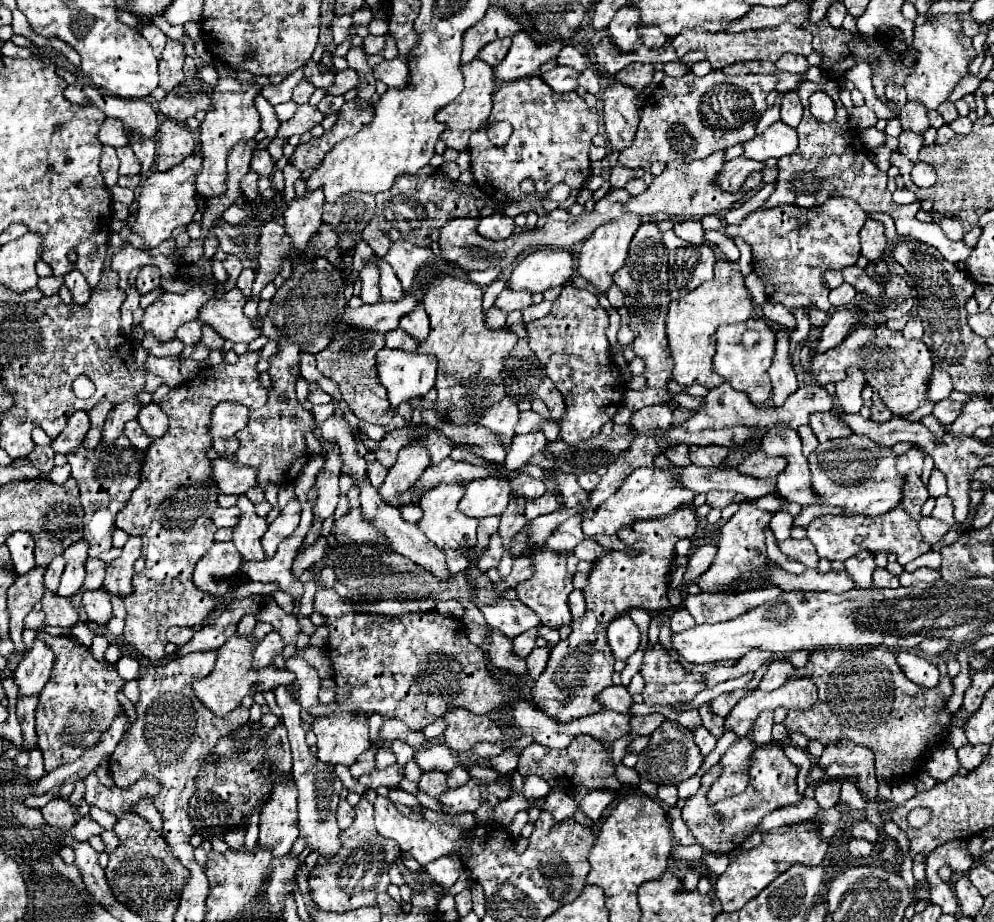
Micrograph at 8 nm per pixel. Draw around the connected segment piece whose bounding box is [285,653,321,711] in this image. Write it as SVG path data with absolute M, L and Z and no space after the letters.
M295 653L291 659L287 659L285 665L297 677L297 683L299 683L299 703L301 703L301 707L305 711L309 711L311 707L321 705L319 703L321 679L319 679L317 671L309 663L305 663L299 653Z

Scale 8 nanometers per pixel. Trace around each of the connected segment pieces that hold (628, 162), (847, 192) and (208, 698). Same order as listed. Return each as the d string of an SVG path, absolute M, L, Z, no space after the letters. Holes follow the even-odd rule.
M689 71L683 77L665 77L659 87L647 97L643 115L639 121L639 129L635 135L635 141L629 149L625 149L619 155L619 165L625 165L629 169L643 169L643 163L669 163L669 161L695 161L705 159L717 149L727 149L737 143L745 143L755 137L755 125L761 119L763 111L767 109L767 93L775 89L777 75L727 75L723 71L711 71L705 77L697 77L693 71Z
M829 79L825 85L815 85L811 81L803 81L799 85L797 93L805 107L805 115L797 127L799 151L789 157L779 159L779 163L777 163L779 177L775 183L775 191L767 199L765 207L777 207L777 205L785 205L785 203L799 205L799 207L815 207L815 205L825 203L827 197L851 197L853 201L857 201L861 205L861 209L865 213L881 211L881 213L891 215L899 237L913 237L913 239L925 241L925 243L937 247L951 263L959 263L969 257L971 249L963 241L949 241L937 223L919 223L915 219L915 213L921 209L919 201L915 201L913 205L899 205L891 199L891 193L887 189L887 175L869 159L865 145L861 145L859 133L849 125L847 109L839 101L837 81ZM813 91L825 91L833 97L839 119L835 119L833 123L821 123L809 113L809 95Z
M233 635L221 649L217 649L217 661L215 661L215 667L209 673L209 677L201 677L201 679L193 681L195 695L213 713L225 717L231 709L239 707L239 703L245 695L253 695L257 691L263 691L261 671L255 671L251 667L251 651L253 651L253 645L249 639Z

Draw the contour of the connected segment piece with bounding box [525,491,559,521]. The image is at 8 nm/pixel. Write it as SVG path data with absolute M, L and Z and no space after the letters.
M547 491L545 495L541 495L541 497L537 497L537 499L529 499L529 501L527 501L525 515L527 515L527 519L531 521L531 519L535 519L535 517L539 517L539 515L545 515L545 513L555 511L557 507L559 507L559 499L557 499L557 495Z

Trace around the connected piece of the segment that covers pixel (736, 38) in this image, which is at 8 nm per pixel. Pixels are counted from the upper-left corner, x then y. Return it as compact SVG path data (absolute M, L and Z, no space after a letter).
M783 23L781 27L771 27L771 29L735 33L735 35L733 33L709 33L709 31L701 31L701 29L687 29L673 39L673 47L679 57L683 57L689 51L703 51L713 69L723 69L723 67L733 65L737 61L753 61L753 59L755 61L767 59L767 61L775 63L783 53L809 55L813 51L809 31L805 31L797 25L791 25L791 23Z

